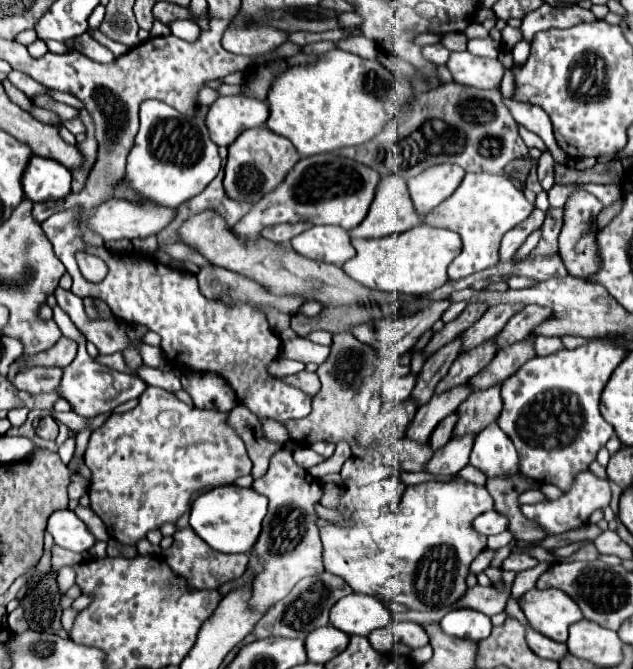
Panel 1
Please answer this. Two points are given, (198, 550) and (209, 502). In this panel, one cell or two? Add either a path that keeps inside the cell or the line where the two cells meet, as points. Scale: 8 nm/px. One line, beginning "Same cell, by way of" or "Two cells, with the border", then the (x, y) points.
Two cells, with the border (190, 527), (196, 532), (196, 535), (200, 536), (200, 539), (207, 542), (217, 552), (248, 554)

